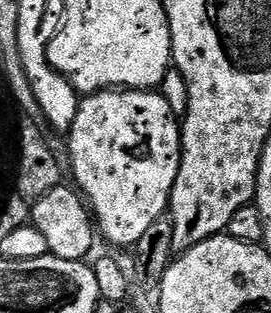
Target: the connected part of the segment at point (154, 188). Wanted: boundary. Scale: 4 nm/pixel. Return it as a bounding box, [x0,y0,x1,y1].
[65,89,181,247]

